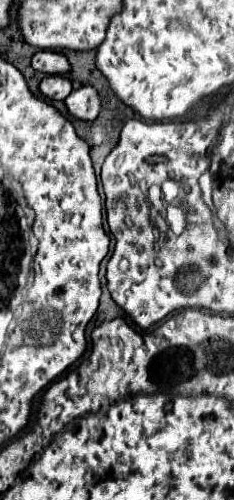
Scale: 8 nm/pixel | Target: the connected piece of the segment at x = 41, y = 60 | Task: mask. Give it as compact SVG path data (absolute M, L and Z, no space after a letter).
M37 51L31 59L31 67L39 73L51 75L51 73L67 73L69 71L69 61L65 55L55 53L55 51Z

